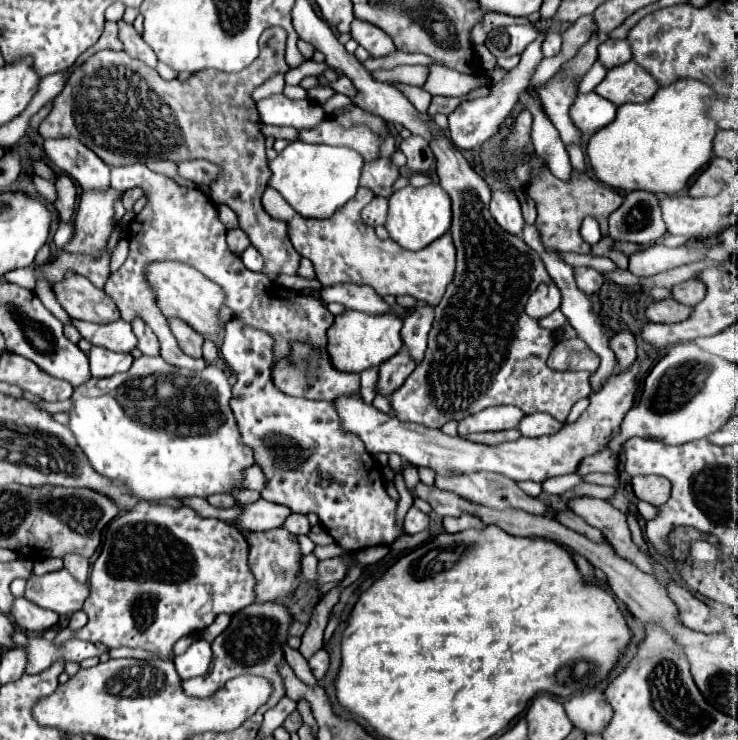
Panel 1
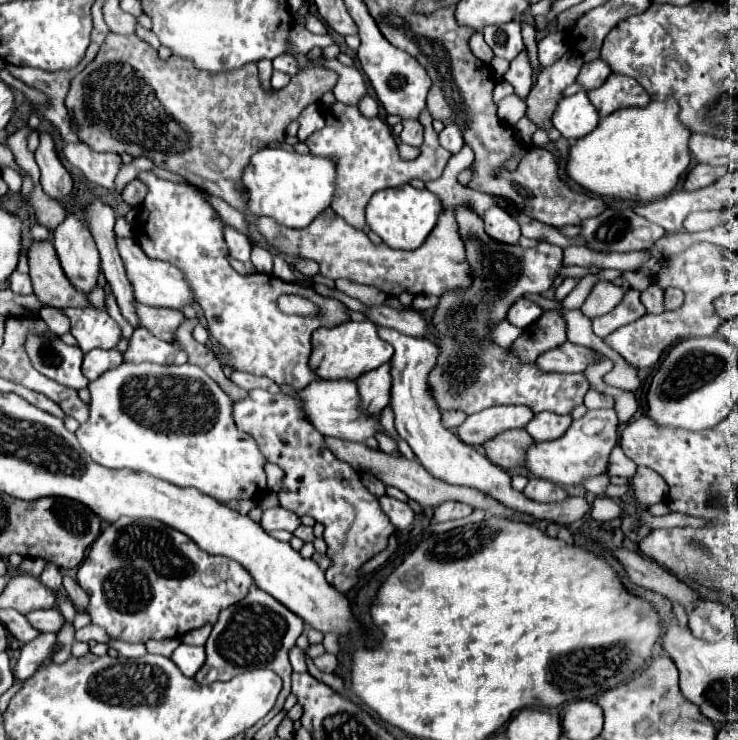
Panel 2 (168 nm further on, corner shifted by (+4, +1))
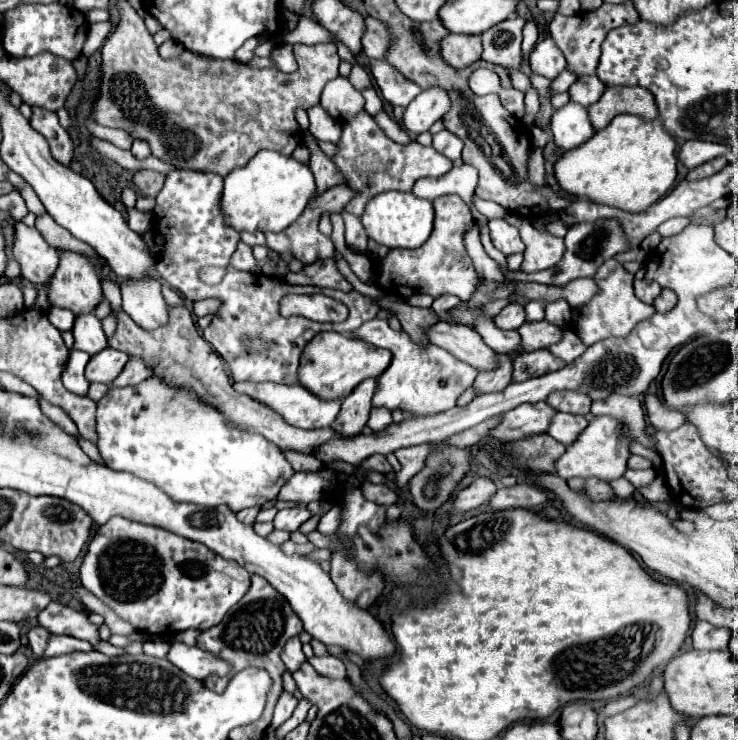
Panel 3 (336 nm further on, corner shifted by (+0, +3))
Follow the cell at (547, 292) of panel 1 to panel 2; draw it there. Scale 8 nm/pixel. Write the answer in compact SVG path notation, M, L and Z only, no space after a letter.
M520 298L518 302L514 302L506 314L506 320L512 324L512 326L518 326L518 328L528 328L532 322L536 322L536 318L540 318L542 314L542 308L536 306L534 302L526 300L526 298Z

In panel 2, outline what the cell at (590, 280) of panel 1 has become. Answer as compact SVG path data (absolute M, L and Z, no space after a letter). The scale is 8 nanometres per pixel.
M566 278L566 280L564 280L564 282L554 290L554 300L560 304L560 302L564 300L564 296L566 296L566 294L576 286L576 284L578 284L576 278Z

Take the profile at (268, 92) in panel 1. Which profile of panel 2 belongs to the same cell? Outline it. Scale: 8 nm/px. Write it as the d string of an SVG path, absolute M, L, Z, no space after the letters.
M282 54L282 56L276 56L274 60L274 68L276 70L282 70L284 74L288 74L288 76L294 76L294 74L298 74L298 62L296 62L296 58L294 56L290 56L290 54Z

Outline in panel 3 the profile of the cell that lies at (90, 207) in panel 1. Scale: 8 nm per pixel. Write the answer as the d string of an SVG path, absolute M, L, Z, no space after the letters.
M60 252L60 266L48 286L52 306L68 308L74 314L92 312L102 300L100 274L94 262L78 252Z

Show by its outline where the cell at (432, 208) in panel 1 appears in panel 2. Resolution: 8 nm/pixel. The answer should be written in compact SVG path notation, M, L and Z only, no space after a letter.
M404 184L400 188L388 188L376 192L366 206L366 222L370 230L376 232L390 248L416 250L424 244L426 236L432 232L440 210L442 208L436 194L428 190L416 190L410 184Z

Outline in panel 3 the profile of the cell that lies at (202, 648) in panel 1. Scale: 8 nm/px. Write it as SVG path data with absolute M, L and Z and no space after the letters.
M172 642L168 660L174 666L178 666L184 674L188 674L196 680L204 680L206 676L212 676L212 674L224 676L228 672L228 664L224 660L216 658L214 654L210 654L198 646L188 646L184 642Z

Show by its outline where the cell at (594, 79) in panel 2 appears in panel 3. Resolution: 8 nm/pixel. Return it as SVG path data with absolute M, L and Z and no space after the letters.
M592 74L592 76L580 76L570 86L568 92L570 92L570 100L574 100L578 104L584 104L588 108L590 104L594 104L602 96L604 88L606 86L600 82L600 78L596 74Z

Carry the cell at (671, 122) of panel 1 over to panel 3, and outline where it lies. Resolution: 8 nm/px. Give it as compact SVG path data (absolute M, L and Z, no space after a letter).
M618 114L606 128L594 132L586 144L564 152L554 166L554 174L558 184L574 196L642 212L674 186L678 174L676 140L664 130L660 118L644 120L642 116Z

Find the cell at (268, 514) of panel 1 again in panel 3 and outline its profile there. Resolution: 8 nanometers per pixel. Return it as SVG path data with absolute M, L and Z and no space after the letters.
M296 506L296 508L286 508L280 510L274 518L274 526L276 530L286 530L286 532L296 532L308 518L310 518L310 510L306 506Z

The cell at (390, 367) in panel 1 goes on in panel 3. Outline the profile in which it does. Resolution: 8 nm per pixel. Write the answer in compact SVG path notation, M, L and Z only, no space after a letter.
M368 378L368 380L360 382L352 390L352 394L344 398L342 410L336 418L336 424L332 424L332 428L342 432L344 436L360 434L370 418L374 394L376 394L376 378Z

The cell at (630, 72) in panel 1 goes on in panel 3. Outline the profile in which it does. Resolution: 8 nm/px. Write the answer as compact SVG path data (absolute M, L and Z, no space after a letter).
M612 86L606 88L602 98L596 104L588 106L588 116L594 130L600 130L610 124L618 114L638 114L646 120L658 116L654 96L640 86Z

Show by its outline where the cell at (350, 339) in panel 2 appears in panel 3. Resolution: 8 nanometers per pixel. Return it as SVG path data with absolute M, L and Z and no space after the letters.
M320 332L306 344L302 352L300 384L324 400L346 398L362 380L380 376L390 362L392 354L382 348L378 350L368 342L362 342L360 338L348 338L338 332Z

